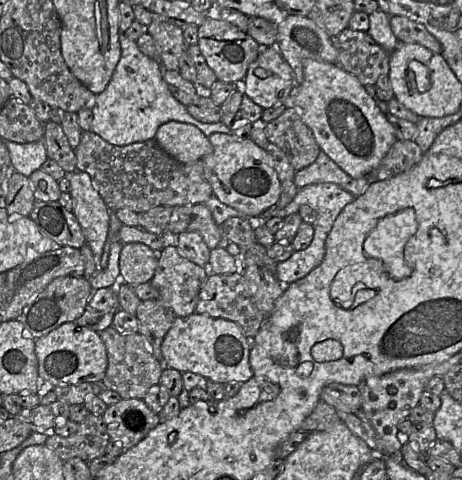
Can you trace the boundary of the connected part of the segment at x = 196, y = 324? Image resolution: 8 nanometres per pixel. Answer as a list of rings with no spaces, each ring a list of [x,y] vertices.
[[[193,313],[186,317],[174,318],[171,328],[163,339],[161,352],[166,367],[181,373],[197,373],[213,382],[227,383],[246,382],[252,377],[250,348],[251,339],[235,322]]]

